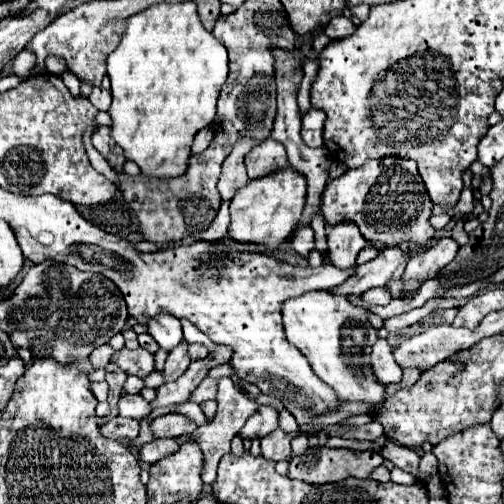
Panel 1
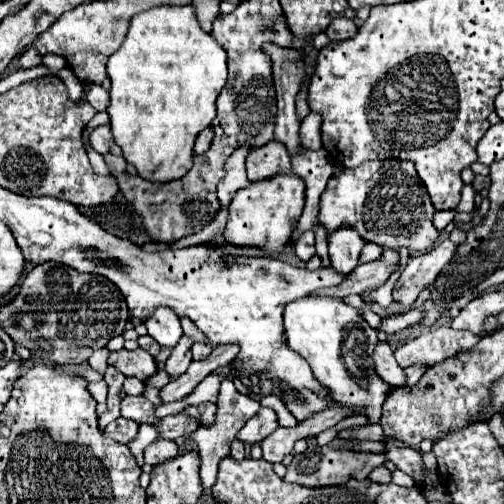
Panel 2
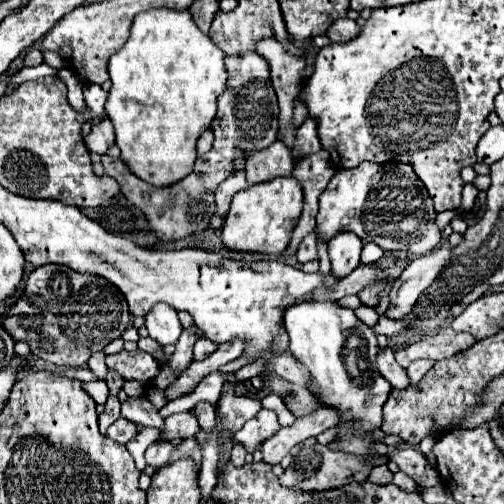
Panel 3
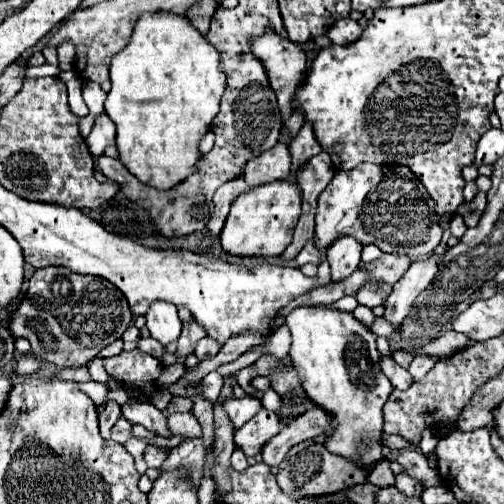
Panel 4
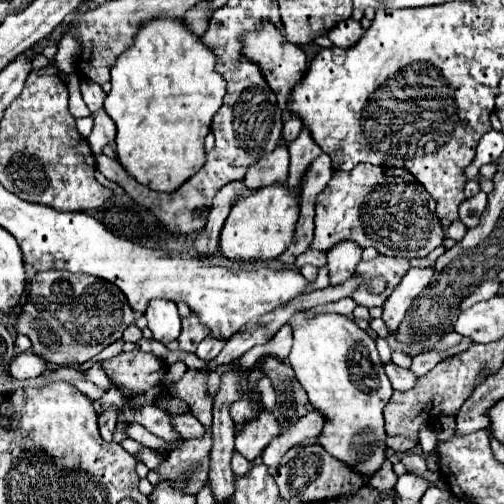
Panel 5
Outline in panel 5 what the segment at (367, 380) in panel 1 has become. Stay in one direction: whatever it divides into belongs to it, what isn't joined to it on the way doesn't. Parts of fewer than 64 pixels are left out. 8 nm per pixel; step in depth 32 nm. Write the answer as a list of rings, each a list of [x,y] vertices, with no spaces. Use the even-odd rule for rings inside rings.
[[[300,310],[292,314],[288,324],[294,332],[288,362],[294,368],[298,382],[308,392],[310,404],[324,412],[324,418],[328,420],[318,444],[370,478],[386,458],[382,408],[392,396],[392,386],[384,374],[372,336],[362,330],[354,318],[344,314],[320,312],[310,316],[308,310]]]

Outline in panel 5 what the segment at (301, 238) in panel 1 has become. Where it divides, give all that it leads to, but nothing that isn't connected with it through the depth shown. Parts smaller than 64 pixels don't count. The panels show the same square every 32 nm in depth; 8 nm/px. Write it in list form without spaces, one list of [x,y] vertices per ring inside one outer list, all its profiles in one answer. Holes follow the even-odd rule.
[[[306,248],[306,252],[302,252],[302,256],[298,256],[298,260],[308,260],[316,268],[320,268],[320,266],[326,264],[326,254],[324,252],[318,252],[314,248]]]

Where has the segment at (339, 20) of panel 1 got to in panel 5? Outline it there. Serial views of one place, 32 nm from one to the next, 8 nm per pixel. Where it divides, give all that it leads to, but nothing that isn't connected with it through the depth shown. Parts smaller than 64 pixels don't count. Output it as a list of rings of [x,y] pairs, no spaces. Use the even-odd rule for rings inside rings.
[[[348,18],[348,20],[338,22],[338,24],[328,32],[328,38],[332,40],[334,46],[348,48],[348,46],[356,44],[356,40],[360,40],[362,34],[364,34],[364,28],[360,26],[360,22]]]

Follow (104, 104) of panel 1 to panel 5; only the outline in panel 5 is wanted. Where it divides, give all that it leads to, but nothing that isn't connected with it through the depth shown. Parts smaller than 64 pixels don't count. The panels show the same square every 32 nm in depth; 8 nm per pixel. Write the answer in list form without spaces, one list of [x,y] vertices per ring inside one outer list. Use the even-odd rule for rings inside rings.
[[[82,80],[82,98],[84,98],[86,106],[90,108],[90,112],[98,112],[104,106],[106,92],[100,88],[100,84],[96,84],[92,80]]]

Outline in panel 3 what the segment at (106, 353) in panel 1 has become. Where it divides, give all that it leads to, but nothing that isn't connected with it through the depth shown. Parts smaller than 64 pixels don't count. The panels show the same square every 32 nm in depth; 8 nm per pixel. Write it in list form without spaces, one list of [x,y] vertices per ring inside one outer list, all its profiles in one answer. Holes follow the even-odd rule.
[[[96,352],[94,356],[90,356],[90,360],[88,360],[88,368],[100,378],[100,380],[104,380],[104,376],[106,376],[106,354],[104,352]]]

